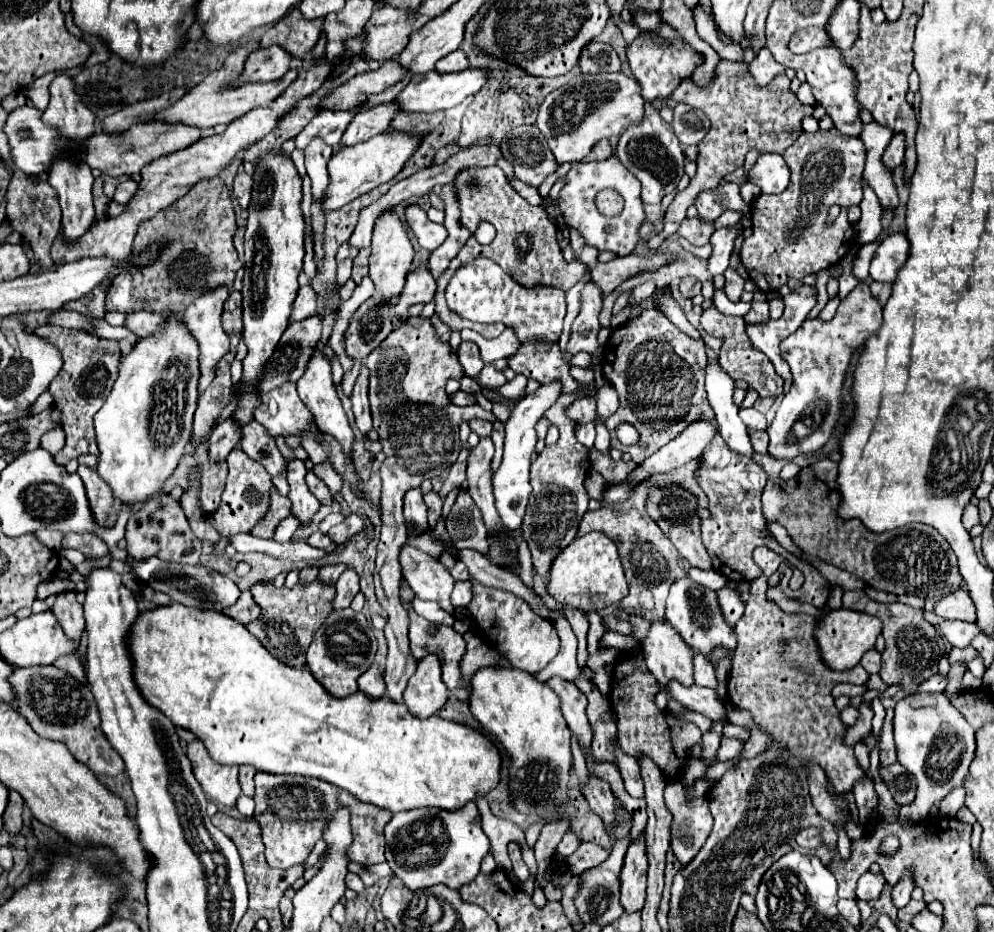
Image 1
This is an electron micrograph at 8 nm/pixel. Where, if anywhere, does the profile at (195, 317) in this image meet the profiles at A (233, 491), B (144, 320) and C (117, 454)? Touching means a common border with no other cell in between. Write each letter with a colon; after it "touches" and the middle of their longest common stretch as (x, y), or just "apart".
A: apart
B: apart
C: touches (199, 351)

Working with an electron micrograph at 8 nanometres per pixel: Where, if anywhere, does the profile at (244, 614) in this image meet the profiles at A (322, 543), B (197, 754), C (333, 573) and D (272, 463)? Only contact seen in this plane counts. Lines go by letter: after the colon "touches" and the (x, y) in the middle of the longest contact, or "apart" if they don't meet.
A: apart
B: apart
C: apart
D: apart

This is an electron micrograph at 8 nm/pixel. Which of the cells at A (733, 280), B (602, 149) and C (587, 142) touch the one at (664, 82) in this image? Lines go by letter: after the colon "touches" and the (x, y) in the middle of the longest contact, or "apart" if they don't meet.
A: apart
B: apart
C: touches (640, 89)

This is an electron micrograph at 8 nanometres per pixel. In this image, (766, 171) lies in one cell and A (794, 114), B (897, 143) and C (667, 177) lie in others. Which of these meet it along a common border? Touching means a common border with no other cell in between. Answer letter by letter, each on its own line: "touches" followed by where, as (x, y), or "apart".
A: touches (772, 152)
B: apart
C: apart

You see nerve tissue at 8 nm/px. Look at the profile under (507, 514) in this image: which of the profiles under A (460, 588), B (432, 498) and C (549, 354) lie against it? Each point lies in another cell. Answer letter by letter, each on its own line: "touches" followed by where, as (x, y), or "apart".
A: apart
B: apart
C: touches (553, 381)

